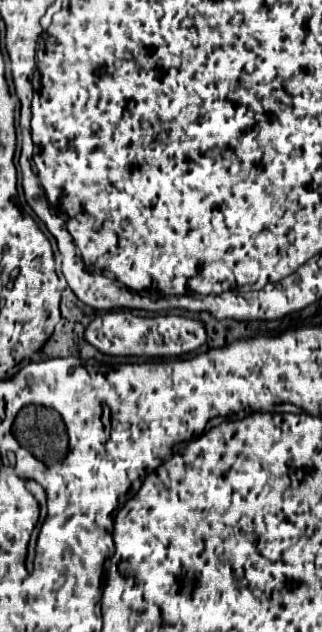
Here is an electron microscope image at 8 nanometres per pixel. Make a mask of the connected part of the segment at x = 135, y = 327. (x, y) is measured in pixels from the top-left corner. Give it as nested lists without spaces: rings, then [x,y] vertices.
[[[107,312],[87,326],[85,338],[99,352],[113,356],[181,356],[197,350],[207,340],[207,332],[203,322],[197,318],[173,314],[141,318],[131,312]]]

